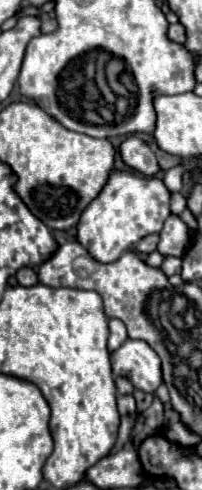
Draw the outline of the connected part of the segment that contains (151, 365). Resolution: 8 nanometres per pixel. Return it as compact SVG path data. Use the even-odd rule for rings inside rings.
M126 340L112 352L112 370L116 376L126 376L134 388L154 392L162 382L160 358L142 340Z

